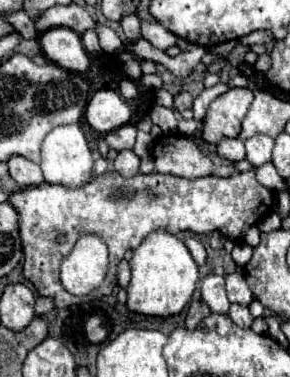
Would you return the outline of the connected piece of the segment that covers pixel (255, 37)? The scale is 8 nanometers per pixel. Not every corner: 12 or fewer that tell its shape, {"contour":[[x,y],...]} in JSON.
{"contour":[[255,30],[243,40],[241,46],[269,44],[273,34],[269,30]]}

